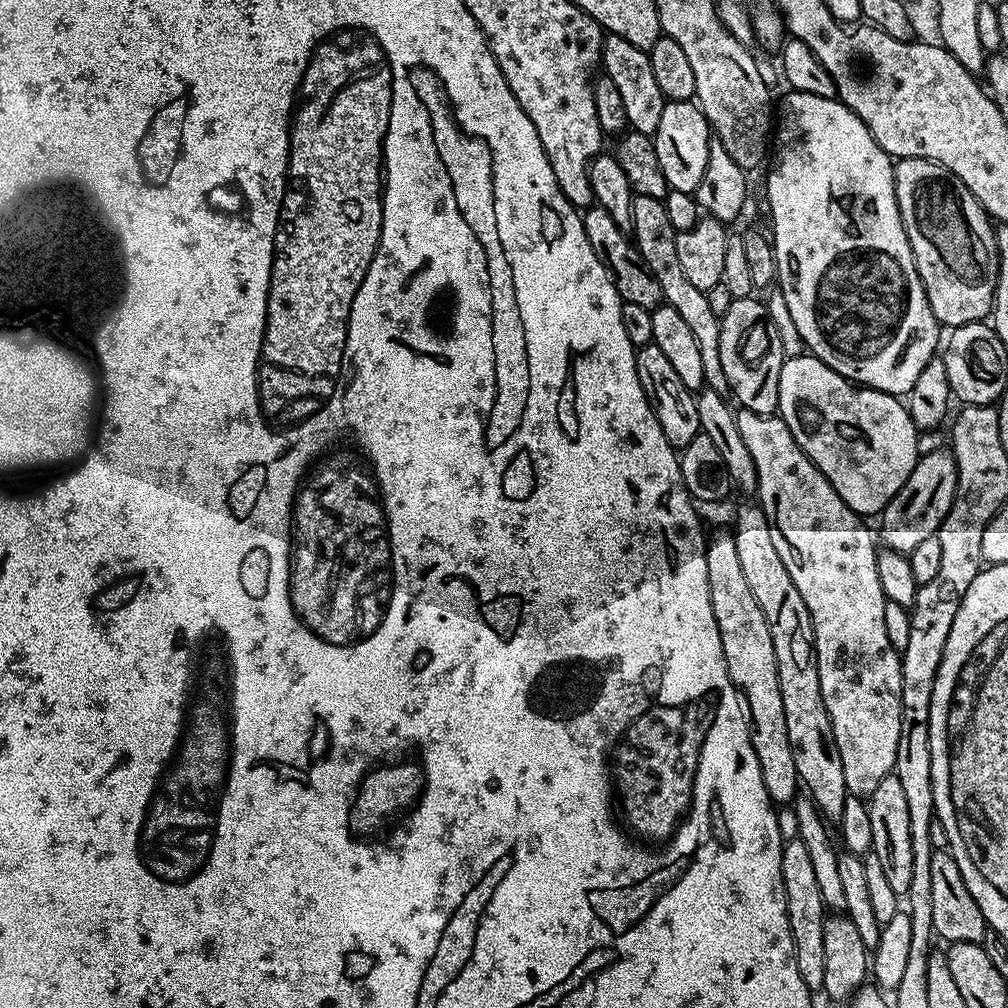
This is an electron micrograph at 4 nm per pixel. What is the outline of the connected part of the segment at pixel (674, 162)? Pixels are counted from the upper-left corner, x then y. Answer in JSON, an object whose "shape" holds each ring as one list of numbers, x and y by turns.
{"shape":[[669,100,662,110,662,119,658,121,658,130,654,137,658,166,666,174,666,182,673,192,695,193,698,182,706,170,710,125,703,112,692,100]]}

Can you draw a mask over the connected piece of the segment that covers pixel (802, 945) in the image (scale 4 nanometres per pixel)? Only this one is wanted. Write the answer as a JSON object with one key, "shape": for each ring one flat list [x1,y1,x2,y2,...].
{"shape":[[799,838,787,841,782,850,782,882,786,890,786,910,790,922,790,934,794,942,794,954,798,962,798,974,806,982,809,990,823,989,826,953,822,947,822,930,826,919,826,909,822,902,822,893,818,890,818,881,814,875,814,865,806,842]]}

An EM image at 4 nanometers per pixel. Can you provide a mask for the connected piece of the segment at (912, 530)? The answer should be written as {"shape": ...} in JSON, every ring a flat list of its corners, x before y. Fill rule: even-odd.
{"shape":[[951,451,923,453,917,459,910,478,906,478,902,490,898,490,898,494,894,494,892,501,884,508,882,513,884,521,880,524,880,532,878,528,878,536,883,547,909,554,926,538,937,535,941,522,946,518,954,502,957,486,958,470]]}

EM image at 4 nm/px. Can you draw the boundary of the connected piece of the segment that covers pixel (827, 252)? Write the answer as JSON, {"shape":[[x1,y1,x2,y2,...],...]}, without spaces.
{"shape":[[785,91,784,101,778,104,778,119,774,124,774,156,776,161,768,172,766,191,772,209,770,239,776,250,776,274,778,287,785,295,787,309,798,328,798,334,804,341,804,347,811,355,818,357,823,364,830,366,840,376,851,380,857,386,877,388,879,392,903,397,918,382,918,374,926,367,938,352,942,340,942,328,937,324,930,310,930,302,924,293,922,278,918,278,918,270,914,262,914,254,910,250,910,242,906,238,906,230,902,226,902,218,896,201,896,183,894,182,893,157,884,151,870,134,870,130,857,116,836,98,822,98,818,94]]}

